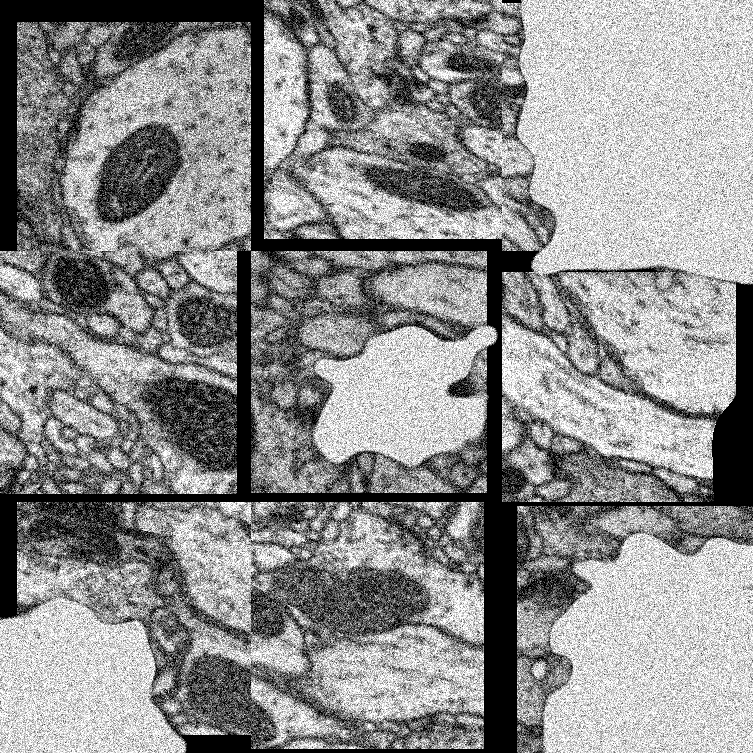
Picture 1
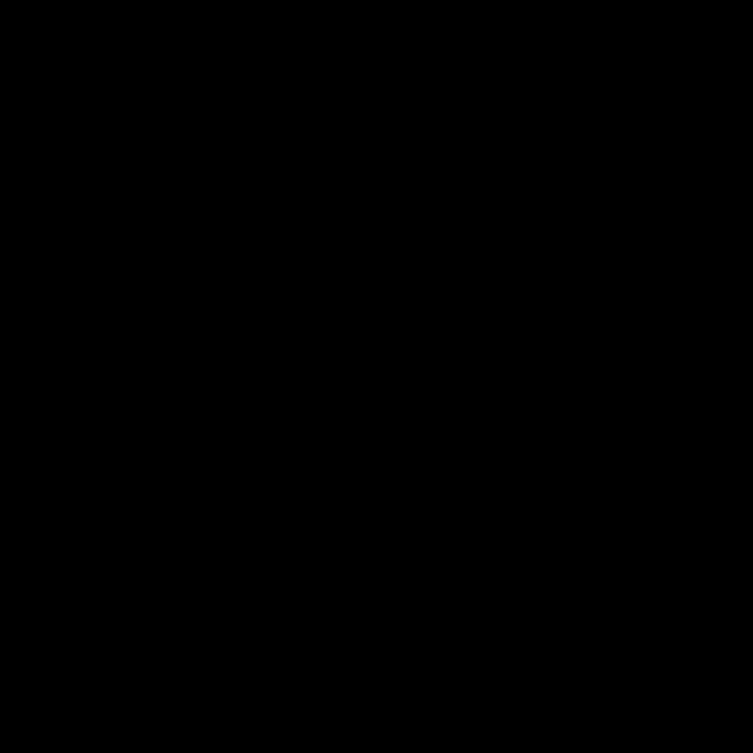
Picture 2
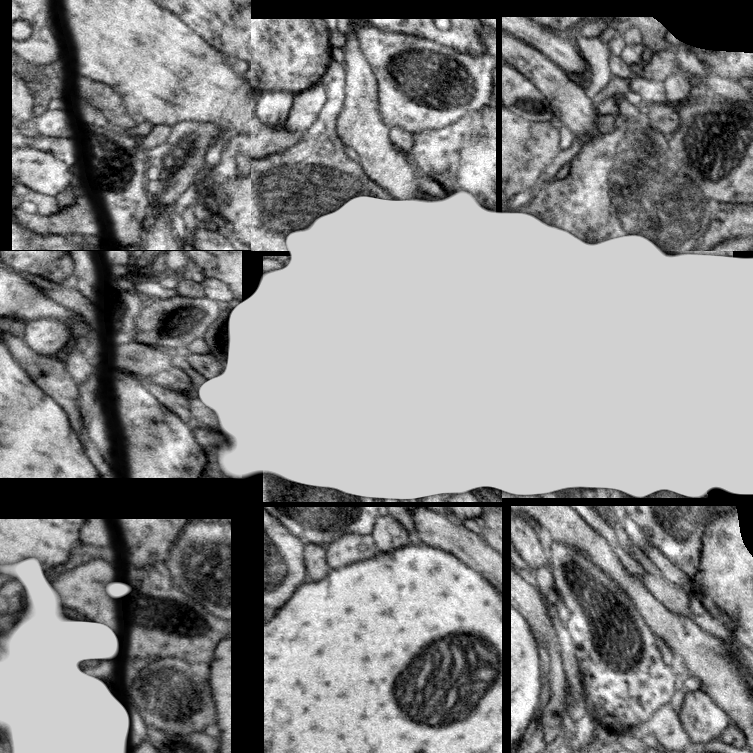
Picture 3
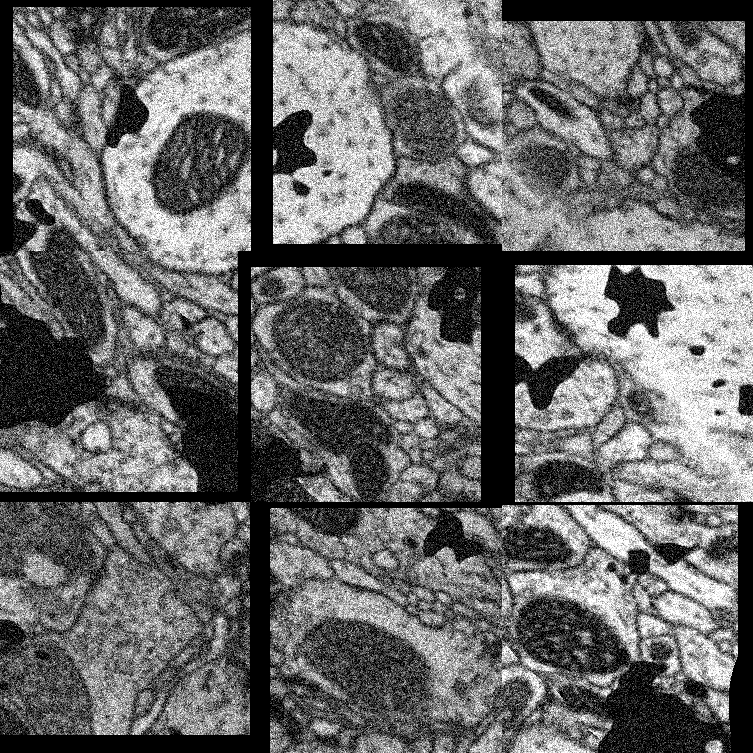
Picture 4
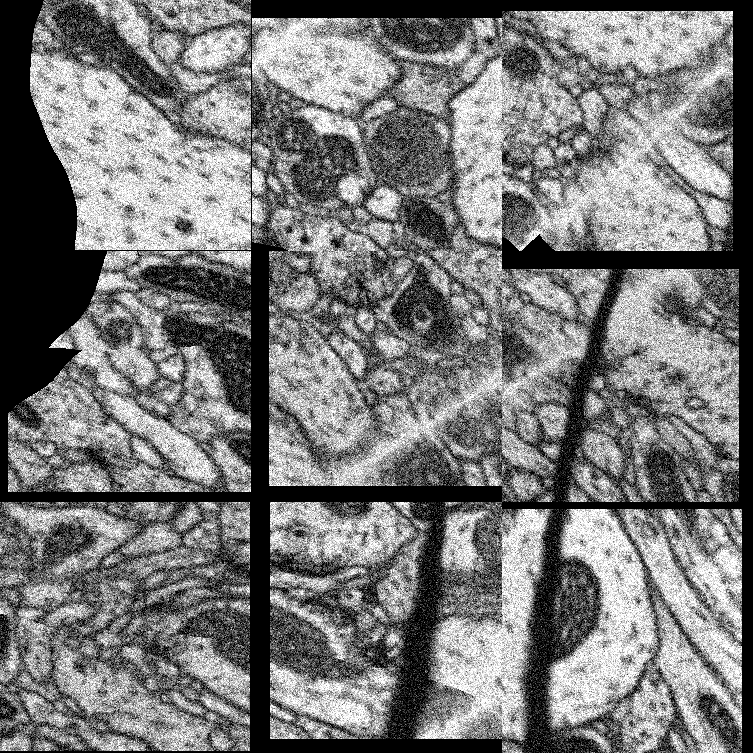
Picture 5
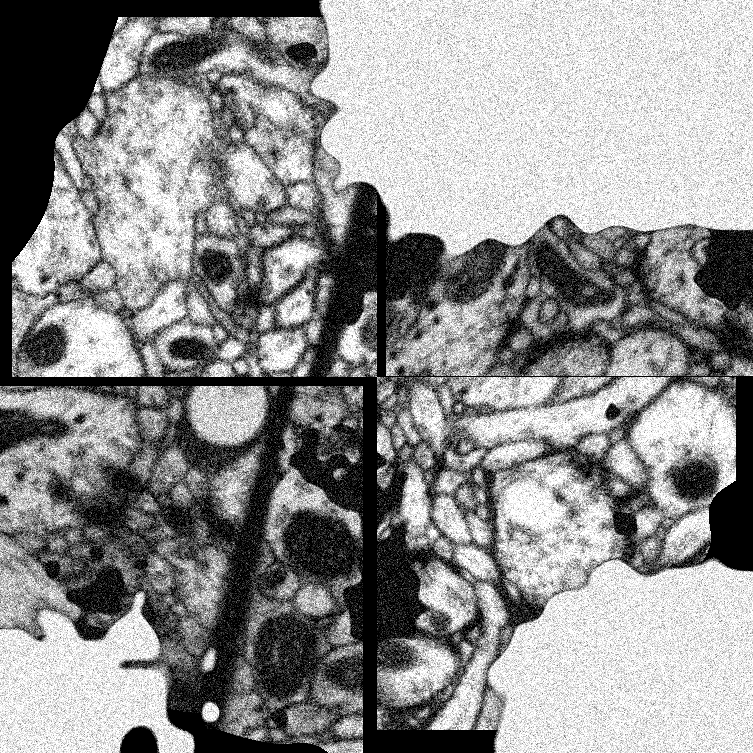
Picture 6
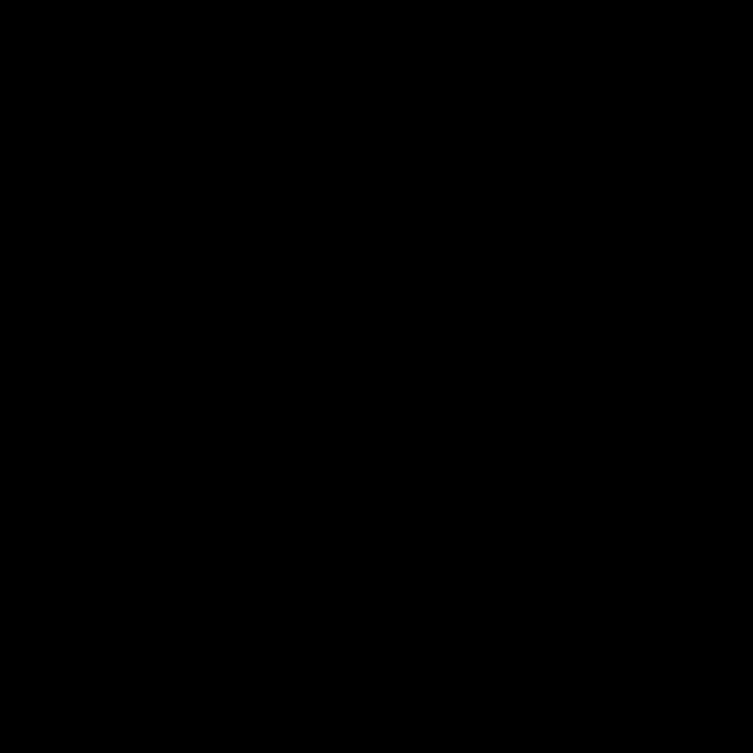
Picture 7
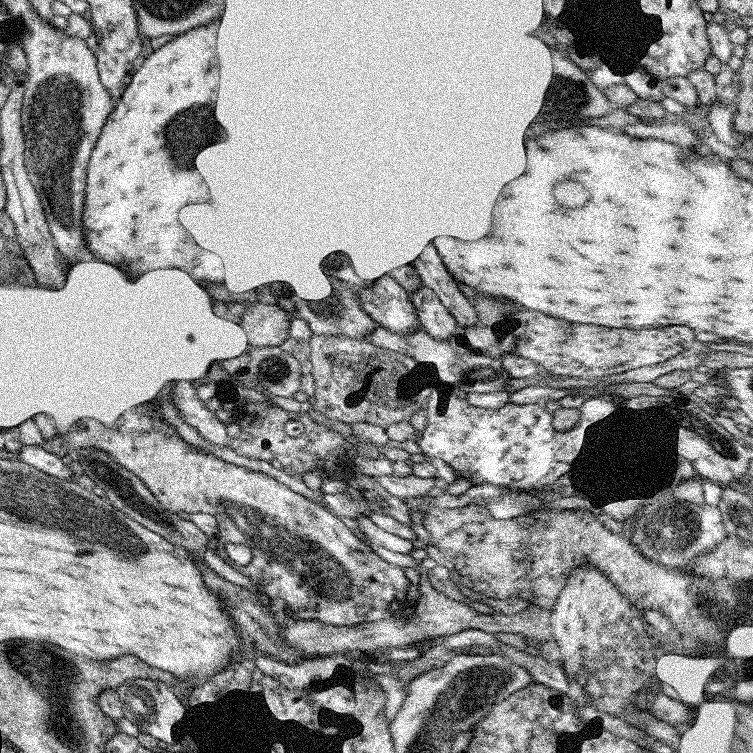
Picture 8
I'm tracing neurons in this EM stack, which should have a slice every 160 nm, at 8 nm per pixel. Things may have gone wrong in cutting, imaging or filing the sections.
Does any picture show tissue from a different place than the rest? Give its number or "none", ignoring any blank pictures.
6

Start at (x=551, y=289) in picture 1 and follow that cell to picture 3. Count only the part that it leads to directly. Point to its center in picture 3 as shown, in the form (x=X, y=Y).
(x=47, y=371)

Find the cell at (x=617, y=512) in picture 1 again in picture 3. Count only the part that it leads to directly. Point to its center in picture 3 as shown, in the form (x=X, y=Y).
(x=45, y=172)

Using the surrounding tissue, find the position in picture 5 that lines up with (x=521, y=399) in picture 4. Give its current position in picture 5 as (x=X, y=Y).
(x=315, y=363)

